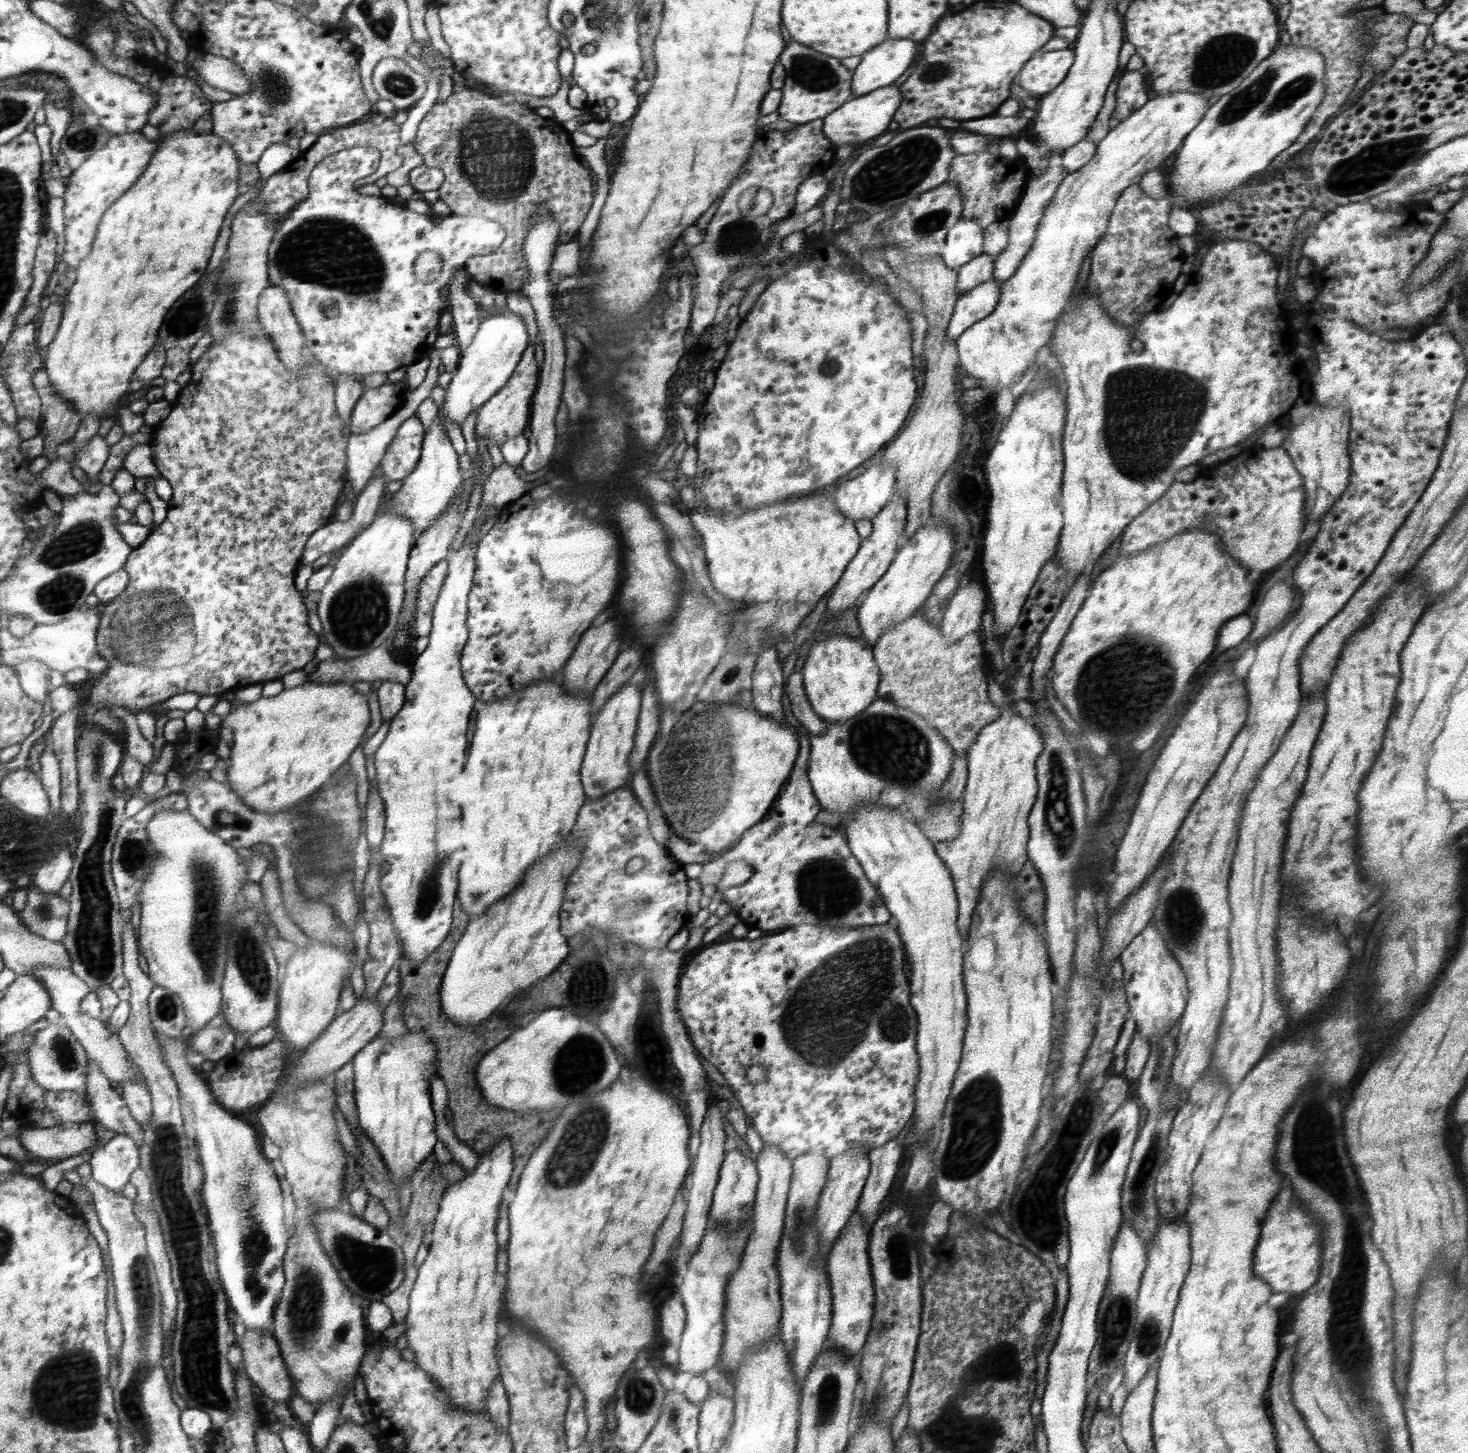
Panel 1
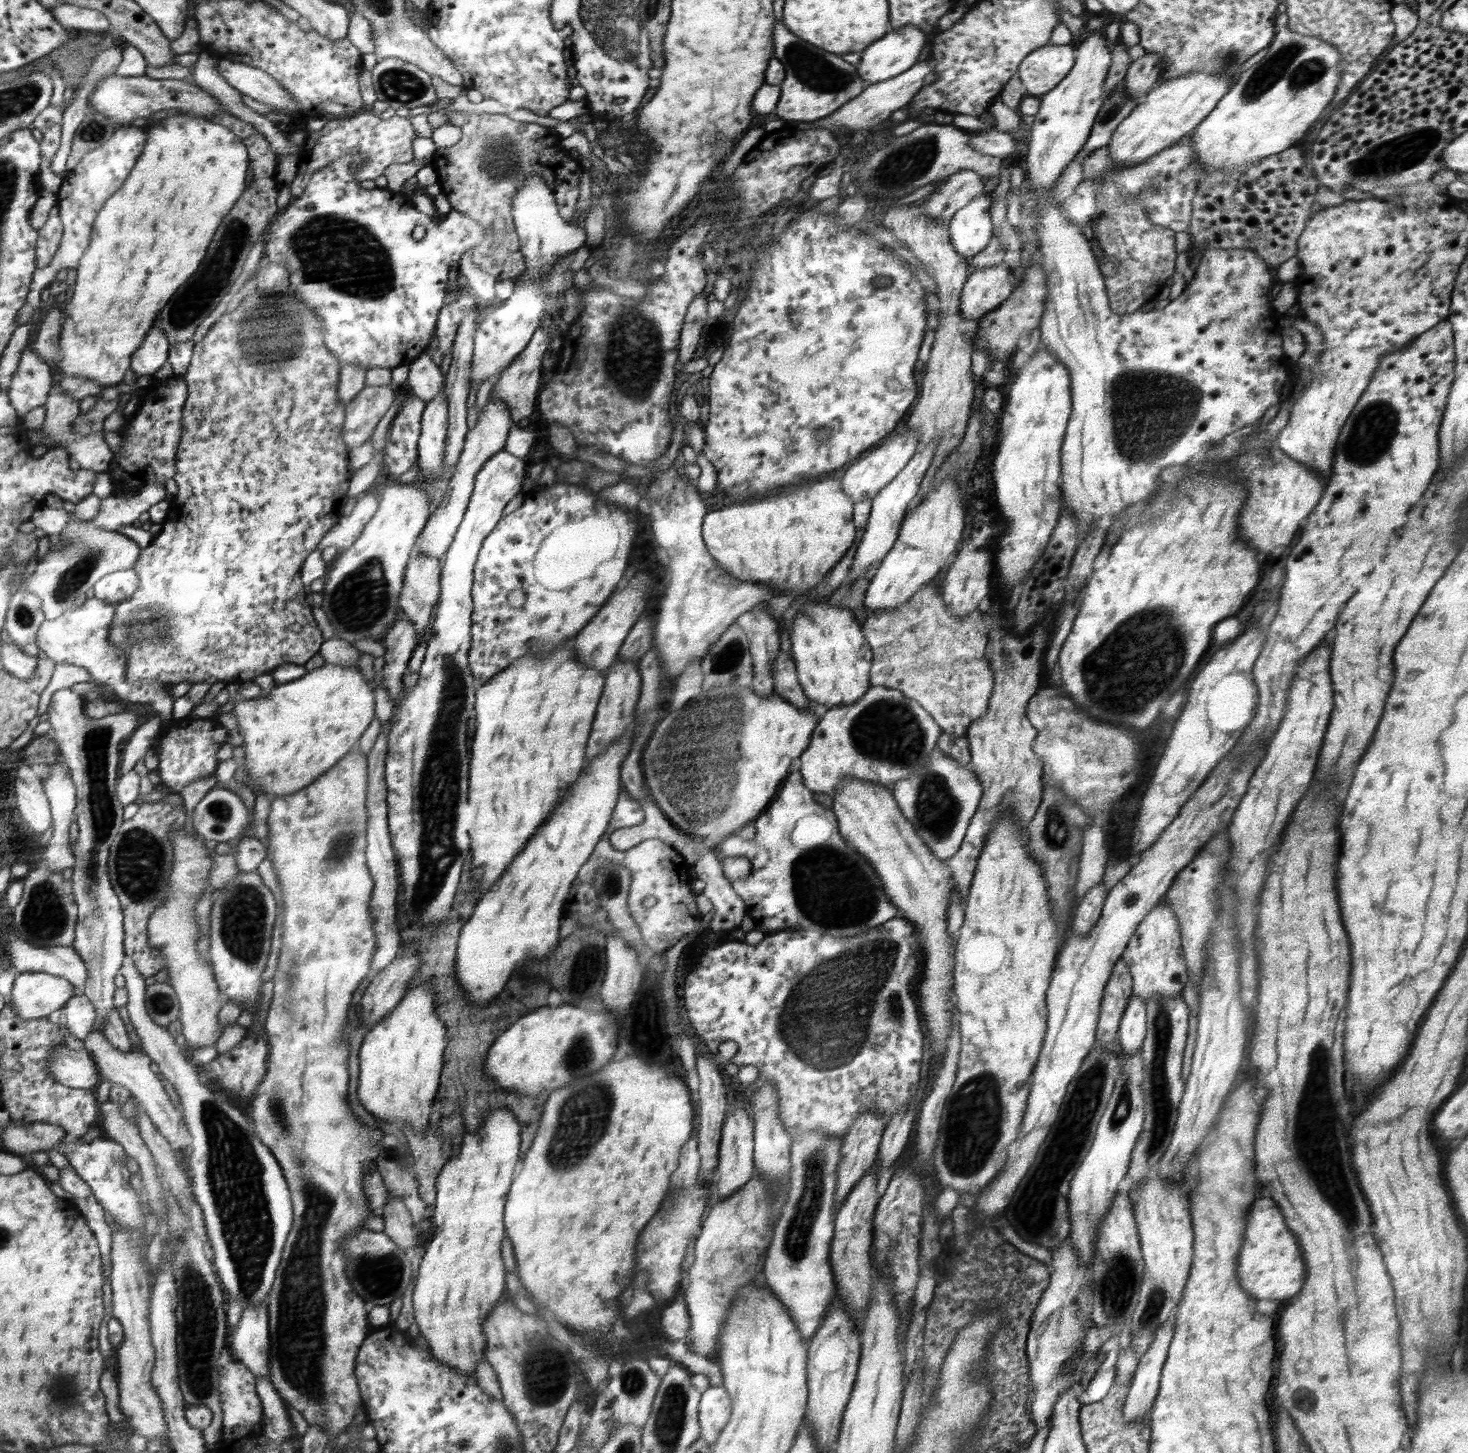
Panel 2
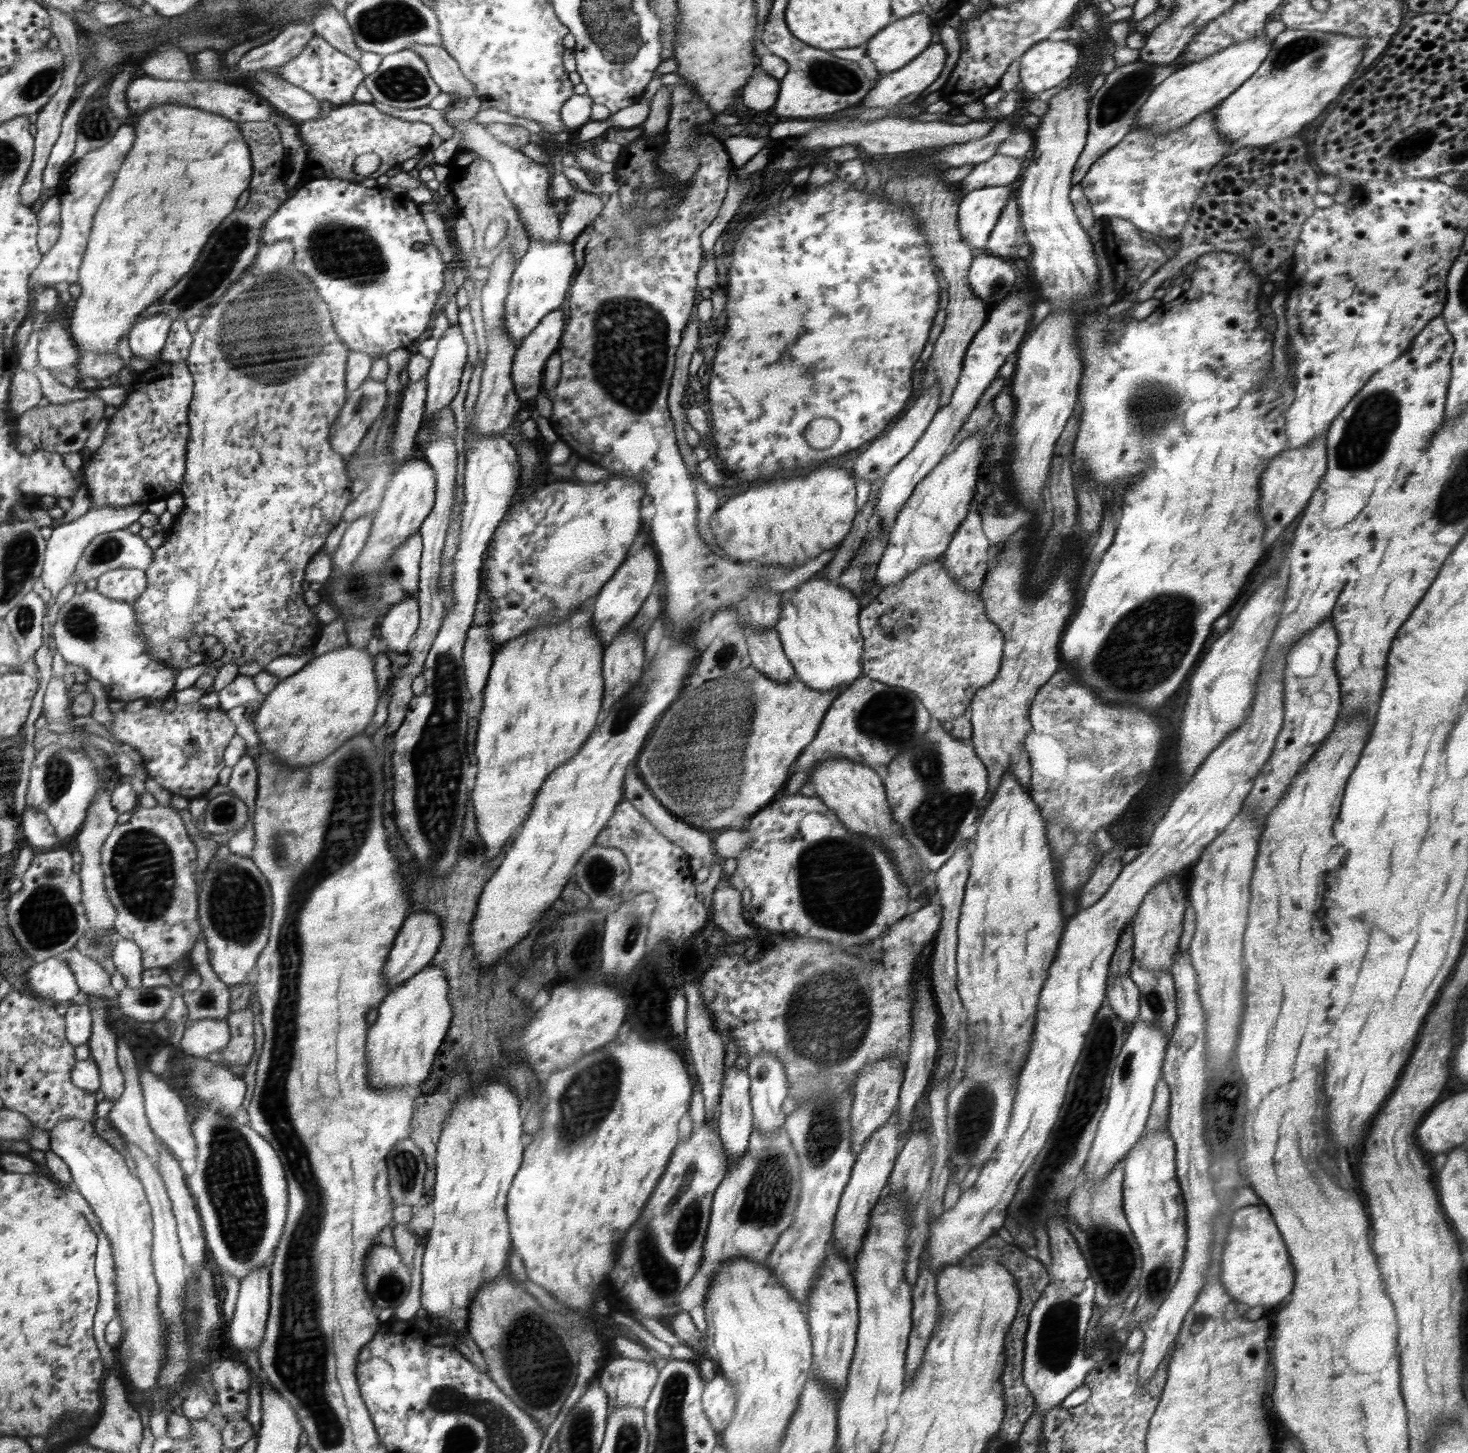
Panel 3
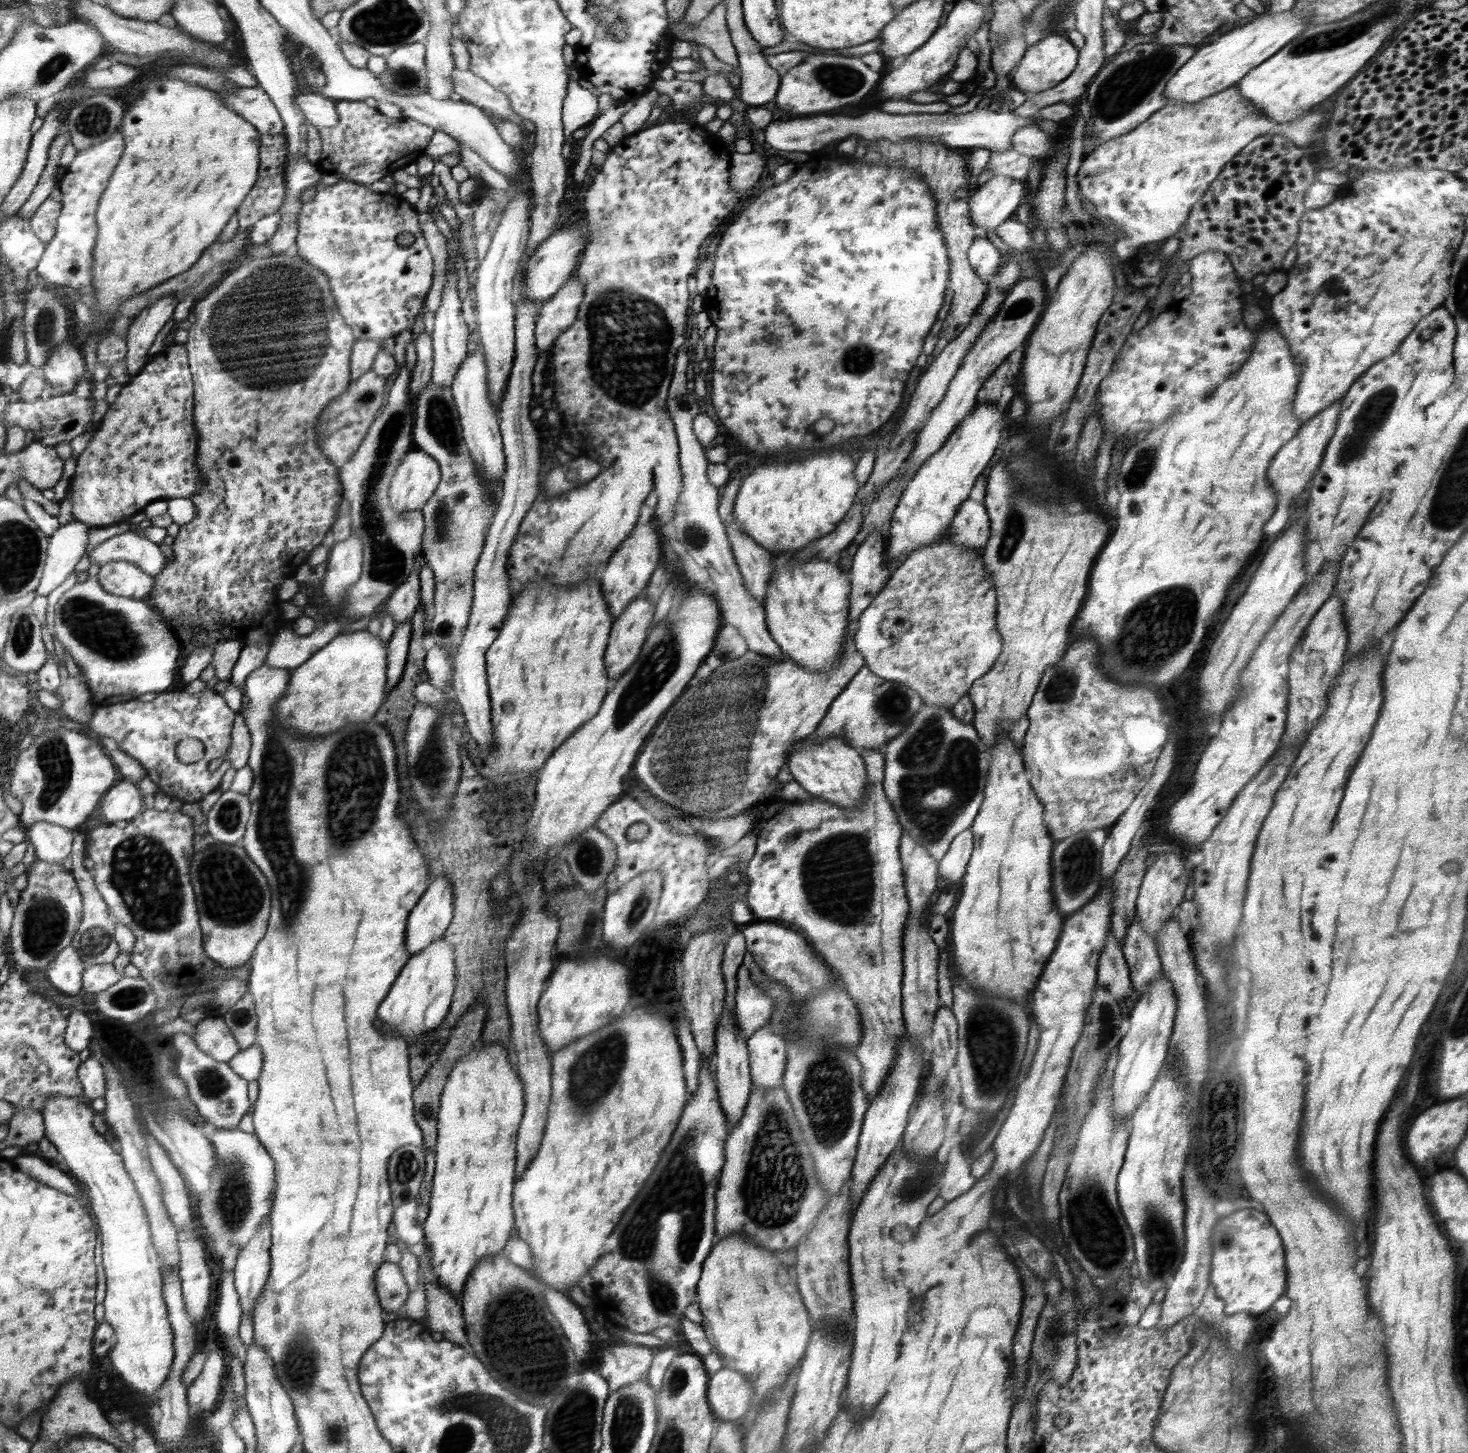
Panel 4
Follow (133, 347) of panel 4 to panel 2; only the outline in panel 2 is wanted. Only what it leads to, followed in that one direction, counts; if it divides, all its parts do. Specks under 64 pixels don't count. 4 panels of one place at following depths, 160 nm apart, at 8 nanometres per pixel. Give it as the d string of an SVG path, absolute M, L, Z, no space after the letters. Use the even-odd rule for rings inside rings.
M153 326L146 335L144 342L133 354L133 367L137 377L154 376L155 372L167 362L169 347L165 332Z

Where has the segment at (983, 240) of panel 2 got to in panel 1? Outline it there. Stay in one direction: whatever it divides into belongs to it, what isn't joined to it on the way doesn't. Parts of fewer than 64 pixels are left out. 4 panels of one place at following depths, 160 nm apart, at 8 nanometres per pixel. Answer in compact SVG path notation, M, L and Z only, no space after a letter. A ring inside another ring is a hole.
M960 218L947 232L940 256L948 269L956 273L967 262L983 253L983 228L977 220Z

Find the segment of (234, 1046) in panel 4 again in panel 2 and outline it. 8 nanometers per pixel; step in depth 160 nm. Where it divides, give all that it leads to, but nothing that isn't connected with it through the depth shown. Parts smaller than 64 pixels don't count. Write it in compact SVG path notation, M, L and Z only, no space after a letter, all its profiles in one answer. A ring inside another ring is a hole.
M184 829L173 832L174 868L170 876L172 895L164 906L154 911L149 918L149 944L154 949L160 949L165 955L164 970L168 972L169 984L173 985L180 998L182 1035L191 1050L212 1047L218 1042L222 1028L218 1024L218 1012L221 1002L217 999L220 986L216 981L211 962L201 957L197 951L197 938L200 934L200 925L194 916L196 904L202 899L205 891L212 890L209 884L212 858L198 835L189 835Z

